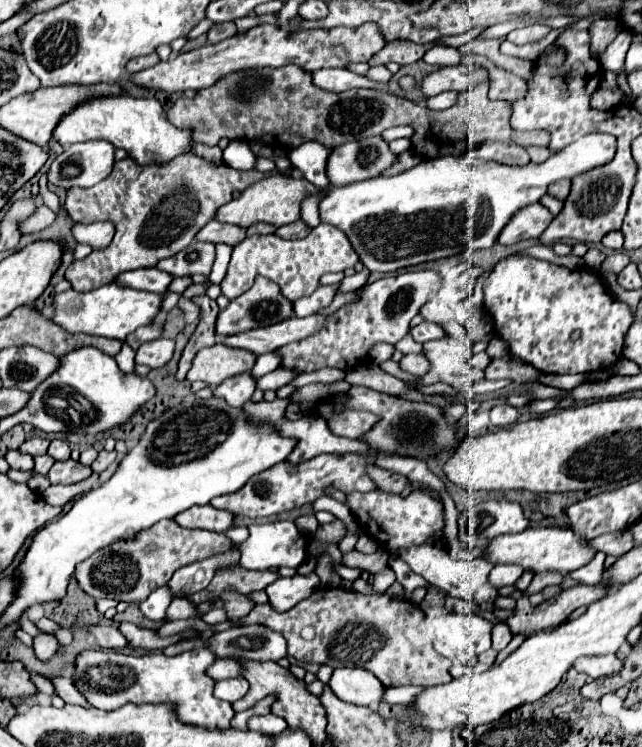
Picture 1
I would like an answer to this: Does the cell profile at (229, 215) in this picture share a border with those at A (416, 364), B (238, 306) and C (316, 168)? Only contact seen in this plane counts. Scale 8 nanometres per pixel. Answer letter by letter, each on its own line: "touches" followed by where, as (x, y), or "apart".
A: apart
B: apart
C: touches (309, 181)

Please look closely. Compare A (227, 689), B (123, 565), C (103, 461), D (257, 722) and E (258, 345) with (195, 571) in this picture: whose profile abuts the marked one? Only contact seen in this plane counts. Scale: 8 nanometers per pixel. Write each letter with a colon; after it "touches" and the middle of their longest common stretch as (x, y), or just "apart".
A: apart
B: touches (195, 561)
C: apart
D: apart
E: apart

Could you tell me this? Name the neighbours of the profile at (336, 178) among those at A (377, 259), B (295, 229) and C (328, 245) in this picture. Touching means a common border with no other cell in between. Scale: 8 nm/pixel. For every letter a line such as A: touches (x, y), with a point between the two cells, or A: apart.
A: touches (356, 181)
B: apart
C: apart

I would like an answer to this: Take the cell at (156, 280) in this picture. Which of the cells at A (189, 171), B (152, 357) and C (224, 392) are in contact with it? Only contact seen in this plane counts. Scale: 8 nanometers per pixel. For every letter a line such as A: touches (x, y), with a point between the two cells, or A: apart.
A: touches (134, 269)
B: apart
C: apart

